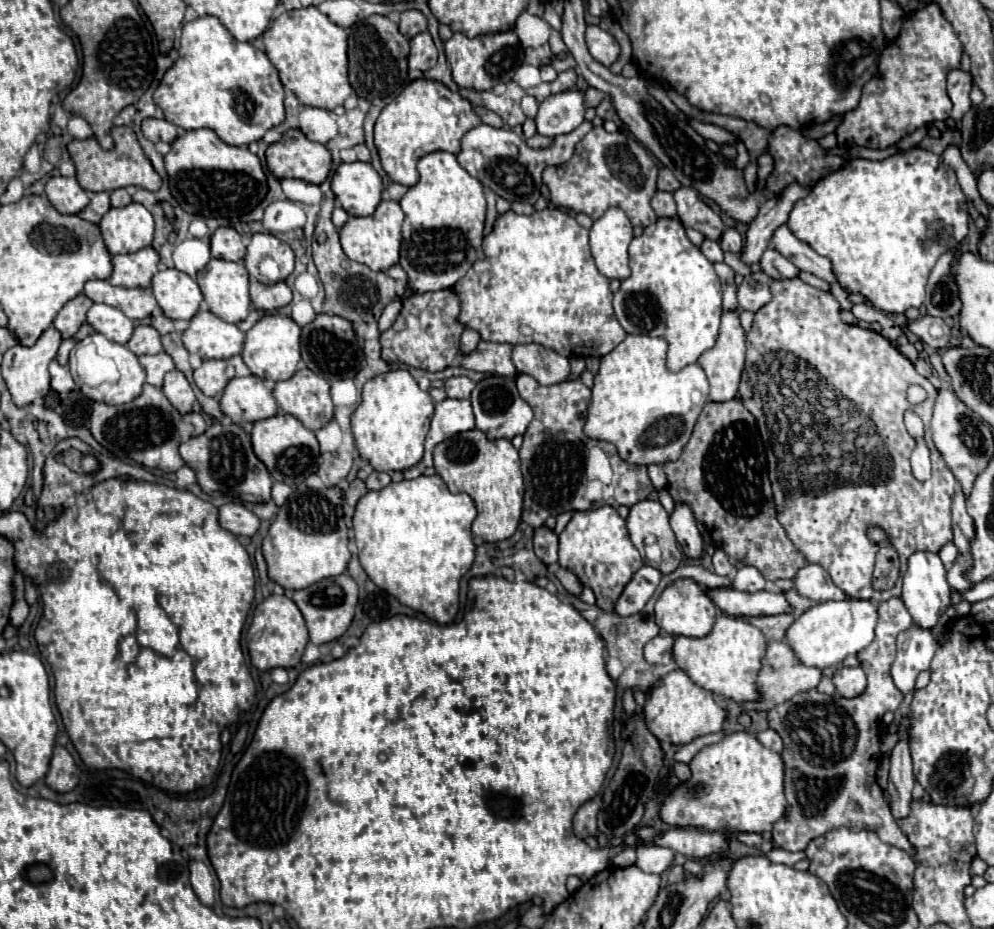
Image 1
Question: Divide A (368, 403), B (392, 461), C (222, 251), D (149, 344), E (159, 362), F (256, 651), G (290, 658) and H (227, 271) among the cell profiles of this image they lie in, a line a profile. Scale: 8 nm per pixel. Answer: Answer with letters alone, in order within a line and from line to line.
A B
C
D
E
F G
H

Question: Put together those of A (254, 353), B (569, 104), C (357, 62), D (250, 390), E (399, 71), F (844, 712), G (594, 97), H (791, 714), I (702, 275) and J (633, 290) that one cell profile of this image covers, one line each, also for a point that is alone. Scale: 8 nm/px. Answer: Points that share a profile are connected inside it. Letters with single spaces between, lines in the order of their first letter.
A
B
C E
D
F H
G
I J

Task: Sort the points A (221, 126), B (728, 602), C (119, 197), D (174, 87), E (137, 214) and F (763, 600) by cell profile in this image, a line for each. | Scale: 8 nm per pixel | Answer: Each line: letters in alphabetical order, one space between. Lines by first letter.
A D
B F
C
E

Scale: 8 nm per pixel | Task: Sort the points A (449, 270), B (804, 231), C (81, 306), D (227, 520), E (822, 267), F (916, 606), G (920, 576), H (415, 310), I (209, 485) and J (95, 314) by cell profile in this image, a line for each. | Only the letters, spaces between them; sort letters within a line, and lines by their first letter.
A
B
C
D
E
F G
H
I
J

